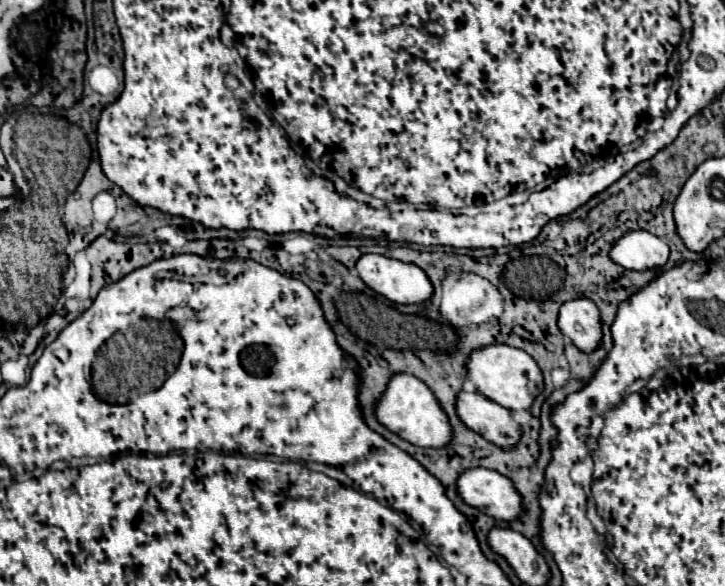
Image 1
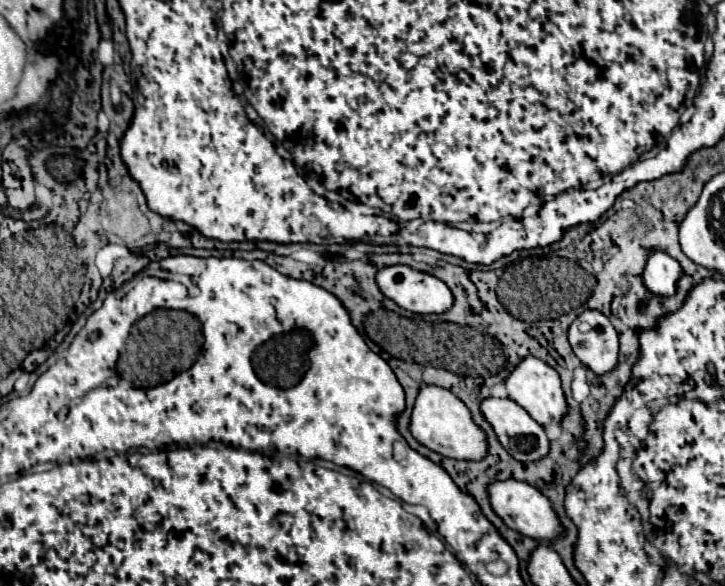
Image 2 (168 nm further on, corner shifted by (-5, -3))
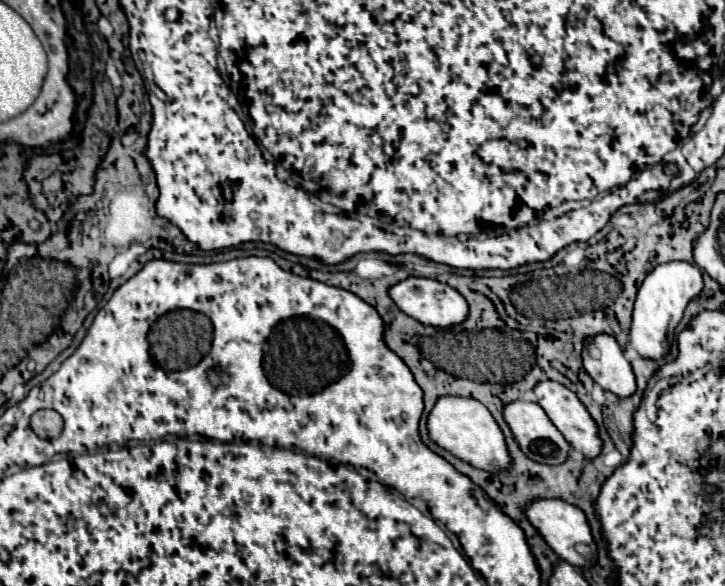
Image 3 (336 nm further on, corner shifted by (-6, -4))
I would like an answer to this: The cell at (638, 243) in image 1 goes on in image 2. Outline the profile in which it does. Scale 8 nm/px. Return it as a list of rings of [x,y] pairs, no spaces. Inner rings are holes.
[[[652,251],[644,269],[644,287],[656,297],[670,297],[676,293],[676,283],[684,275],[680,263],[664,251]]]

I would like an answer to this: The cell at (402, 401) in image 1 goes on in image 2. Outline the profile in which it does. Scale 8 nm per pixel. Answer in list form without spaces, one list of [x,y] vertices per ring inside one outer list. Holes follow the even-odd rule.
[[[422,387],[416,399],[416,407],[412,411],[412,423],[410,423],[412,435],[426,445],[428,449],[452,457],[452,459],[464,459],[464,461],[480,461],[488,455],[488,435],[482,427],[478,427],[472,419],[470,409],[464,401],[460,401],[452,391],[442,387]]]

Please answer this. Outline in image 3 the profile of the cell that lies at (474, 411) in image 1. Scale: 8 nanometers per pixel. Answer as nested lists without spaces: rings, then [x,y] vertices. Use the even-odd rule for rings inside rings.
[[[521,400],[509,402],[503,408],[503,416],[505,416],[505,422],[509,424],[509,428],[511,428],[513,436],[515,436],[515,442],[519,444],[521,452],[527,458],[531,458],[531,460],[535,460],[539,464],[561,464],[561,462],[565,462],[565,458],[569,456],[571,446],[561,436],[561,432],[557,432],[557,428],[553,428],[553,424],[549,422],[549,418],[545,416],[545,412],[543,412],[543,408],[539,404],[521,402]]]

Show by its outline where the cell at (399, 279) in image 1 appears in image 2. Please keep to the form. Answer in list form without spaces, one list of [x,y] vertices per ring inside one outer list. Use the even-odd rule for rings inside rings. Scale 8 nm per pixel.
[[[408,265],[384,267],[378,271],[376,281],[378,281],[380,291],[388,299],[392,299],[398,307],[404,307],[406,311],[412,311],[412,313],[446,313],[454,305],[454,295],[446,283],[442,283],[440,279],[436,279],[428,273],[416,271]]]

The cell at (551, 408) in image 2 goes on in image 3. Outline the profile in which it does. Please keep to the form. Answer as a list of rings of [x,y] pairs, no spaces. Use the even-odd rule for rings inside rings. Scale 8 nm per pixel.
[[[541,380],[535,384],[533,388],[533,394],[537,398],[537,404],[545,410],[547,418],[551,420],[551,424],[563,434],[563,438],[577,450],[581,452],[583,456],[587,458],[595,458],[601,450],[601,440],[597,436],[597,426],[595,422],[591,420],[589,412],[585,410],[585,406],[579,402],[579,398],[563,384],[555,382],[555,380]]]

